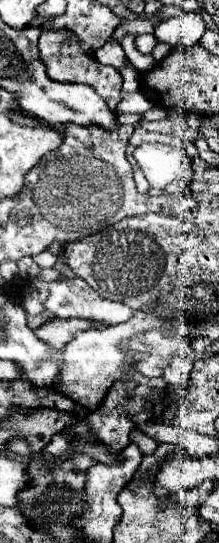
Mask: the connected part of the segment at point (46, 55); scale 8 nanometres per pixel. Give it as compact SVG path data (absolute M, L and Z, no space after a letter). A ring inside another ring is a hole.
M58 29L58 31L48 31L40 35L38 41L40 47L40 59L46 65L46 73L50 79L54 81L64 81L64 83L88 83L92 85L98 95L108 103L108 107L114 111L116 103L120 101L120 89L122 89L122 75L110 67L110 65L102 65L100 61L96 61L94 55L86 53L82 49L82 43L78 39L78 35L70 29Z

